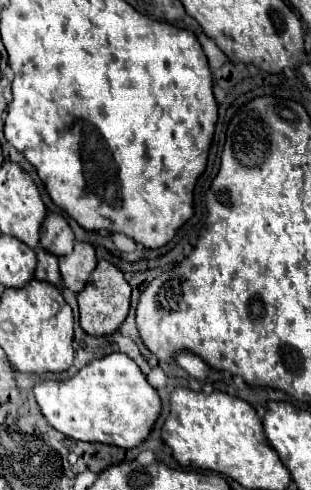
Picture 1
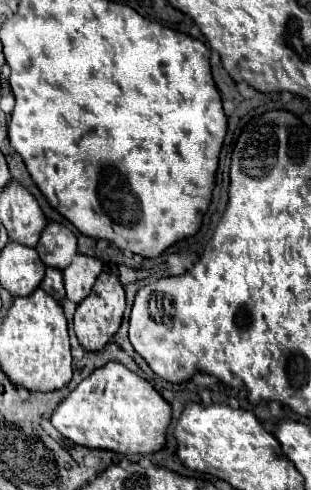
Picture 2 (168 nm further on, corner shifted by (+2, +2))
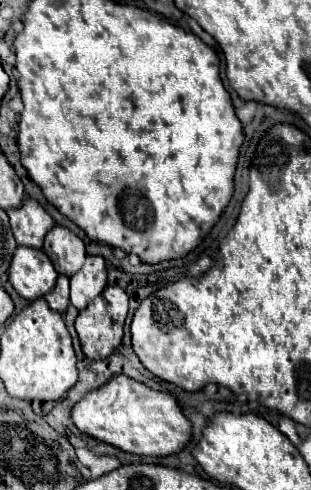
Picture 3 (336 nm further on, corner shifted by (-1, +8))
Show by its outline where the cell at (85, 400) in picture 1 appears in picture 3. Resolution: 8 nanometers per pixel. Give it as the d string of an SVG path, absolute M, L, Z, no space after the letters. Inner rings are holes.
M116 374L106 384L88 390L86 396L76 402L70 416L80 432L124 452L142 456L176 454L188 444L192 434L188 418L182 414L178 402L168 392L148 388L126 374Z

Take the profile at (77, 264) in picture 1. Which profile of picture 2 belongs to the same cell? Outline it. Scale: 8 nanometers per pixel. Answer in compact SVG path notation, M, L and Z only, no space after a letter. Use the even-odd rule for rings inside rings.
M77 254L71 262L71 266L63 272L67 298L71 302L79 304L91 292L91 286L95 284L97 276L101 274L101 268L103 268L101 260Z

